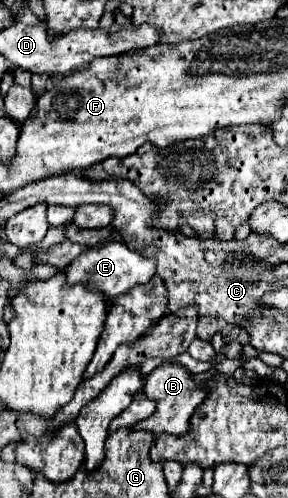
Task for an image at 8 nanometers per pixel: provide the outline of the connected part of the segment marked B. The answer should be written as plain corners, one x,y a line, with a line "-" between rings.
164,363
162,367
154,369
150,375
146,375
146,385
144,385
144,393
150,399
158,401
156,411
134,425
134,429
148,429
154,435
158,433
170,433
170,435
184,435
190,427
190,415
194,413
194,409
206,399
208,395
208,381
196,381
194,373
188,371
184,365
180,363

